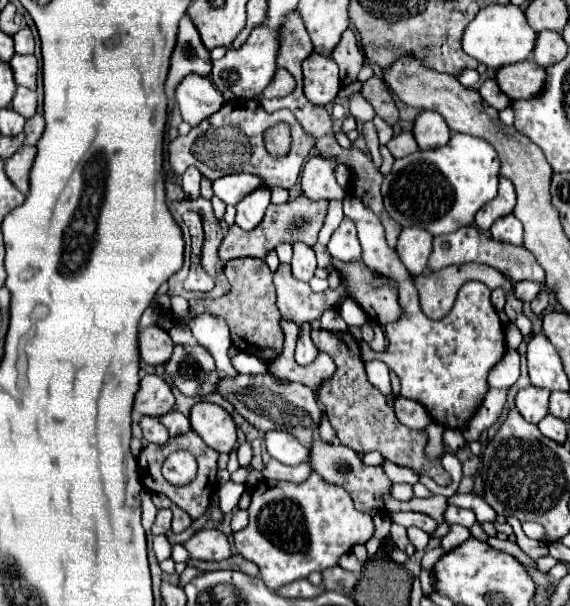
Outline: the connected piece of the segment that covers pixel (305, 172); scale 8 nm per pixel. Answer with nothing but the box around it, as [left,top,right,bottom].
[302,156,346,200]

